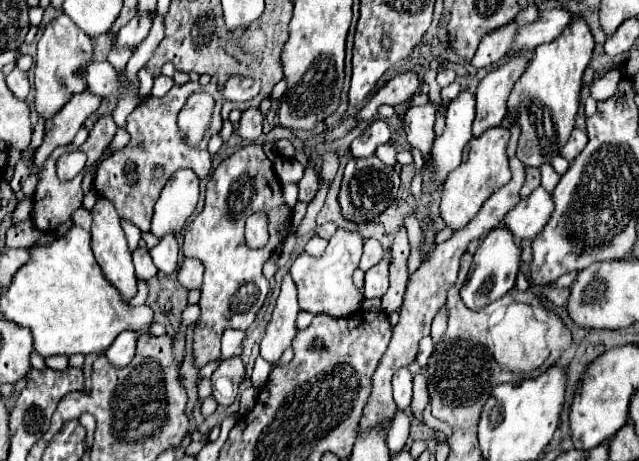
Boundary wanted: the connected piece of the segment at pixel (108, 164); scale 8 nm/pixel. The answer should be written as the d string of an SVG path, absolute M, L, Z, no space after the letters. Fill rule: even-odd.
M186 82L182 86L174 84L172 90L162 96L162 98L154 98L148 96L142 100L142 104L128 116L128 134L130 134L130 142L128 146L124 146L122 150L114 152L110 158L102 160L98 166L98 174L96 174L96 188L98 192L108 198L110 202L114 202L120 218L130 220L132 224L136 224L142 232L150 232L150 220L152 220L152 206L159 198L160 192L168 181L168 176L174 170L180 168L190 168L198 174L198 178L206 178L212 166L210 154L208 154L208 140L212 134L216 134L222 124L220 124L220 108L222 106L214 106L214 114L210 120L210 126L204 134L204 140L192 148L186 144L182 130L176 124L178 112L182 110L184 102L188 100L188 96L192 92L204 90L204 86L200 86L200 82ZM156 166L162 166L164 173L156 182L153 179L153 172Z

